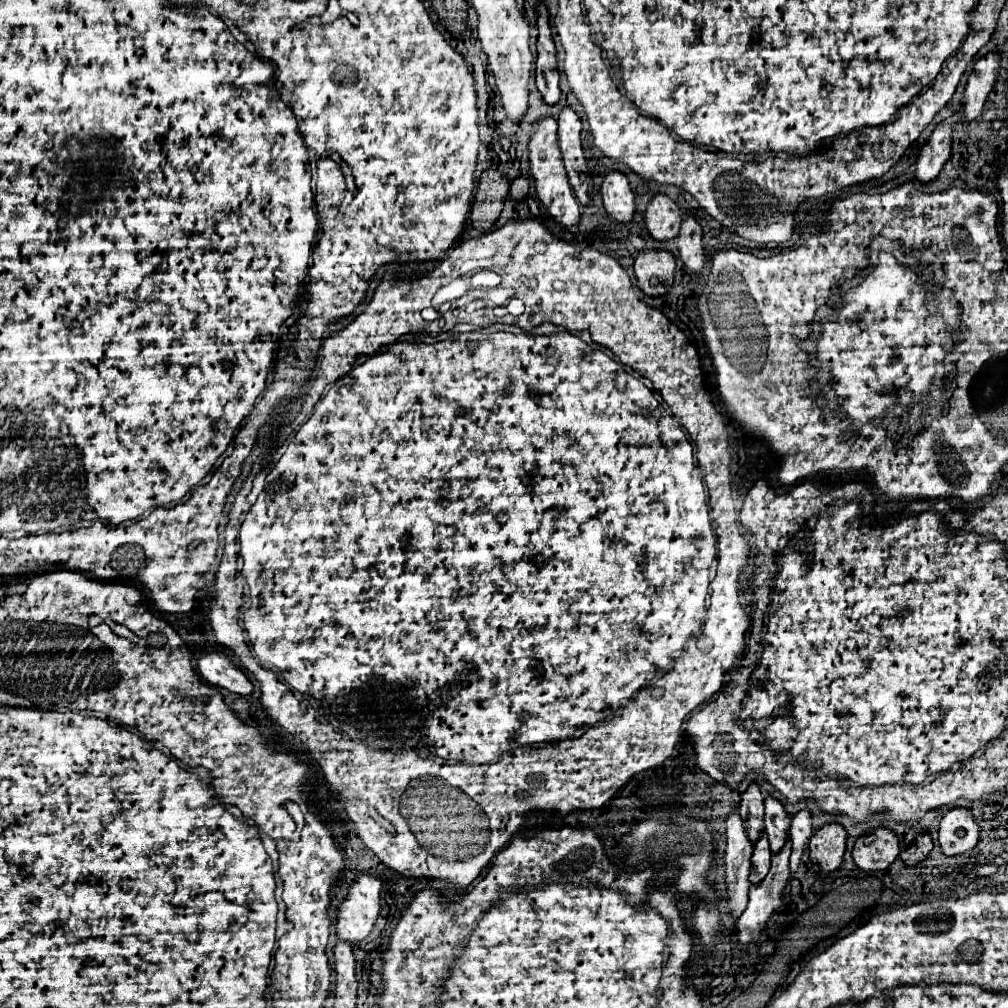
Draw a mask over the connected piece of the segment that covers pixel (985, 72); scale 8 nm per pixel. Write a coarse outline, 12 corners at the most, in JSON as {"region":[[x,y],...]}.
{"region":[[999,54],[975,62],[965,86],[963,120],[975,120],[995,84]]}

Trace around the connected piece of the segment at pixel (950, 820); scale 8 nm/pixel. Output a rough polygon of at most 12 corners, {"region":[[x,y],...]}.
{"region":[[969,808],[945,812],[939,824],[943,854],[973,850],[979,824]]}

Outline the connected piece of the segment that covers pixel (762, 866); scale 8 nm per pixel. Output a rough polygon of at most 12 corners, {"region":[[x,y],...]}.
{"region":[[761,832],[751,856],[751,884],[769,872],[769,838]]}

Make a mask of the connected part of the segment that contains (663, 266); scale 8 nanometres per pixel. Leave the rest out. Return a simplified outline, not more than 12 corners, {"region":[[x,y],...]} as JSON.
{"region":[[641,250],[635,276],[647,296],[671,290],[675,258]]}

